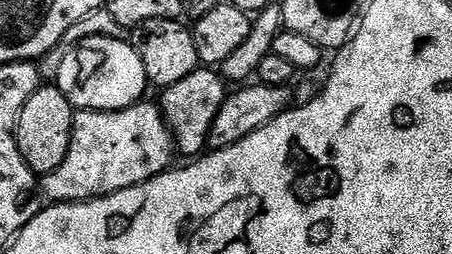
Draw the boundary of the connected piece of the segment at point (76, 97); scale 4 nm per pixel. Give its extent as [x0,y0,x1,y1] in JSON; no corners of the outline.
[57,35,149,111]

